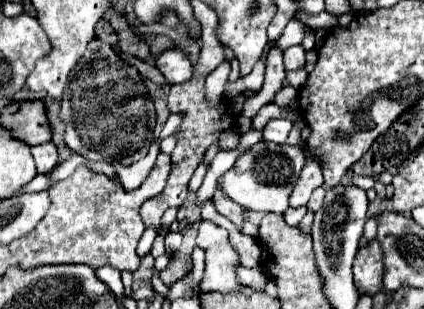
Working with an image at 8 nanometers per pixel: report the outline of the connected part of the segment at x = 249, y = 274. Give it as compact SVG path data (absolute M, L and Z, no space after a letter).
M257 266L257 268L239 268L237 270L237 278L241 280L241 284L247 284L251 288L257 288L257 290L263 290L265 282L269 280L267 276L267 270L263 266Z

